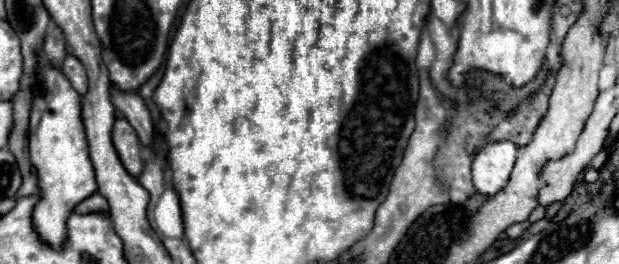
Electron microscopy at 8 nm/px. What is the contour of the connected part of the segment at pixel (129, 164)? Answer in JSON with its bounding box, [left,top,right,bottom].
[112,118,144,176]

